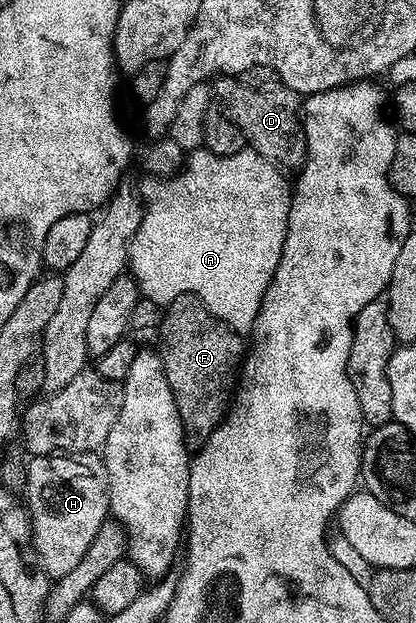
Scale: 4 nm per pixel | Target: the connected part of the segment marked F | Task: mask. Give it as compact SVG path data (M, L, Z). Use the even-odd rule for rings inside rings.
M197 302L175 303L163 315L161 332L162 365L180 414L186 447L197 450L205 446L208 438L212 438L231 407L244 363L243 337Z

